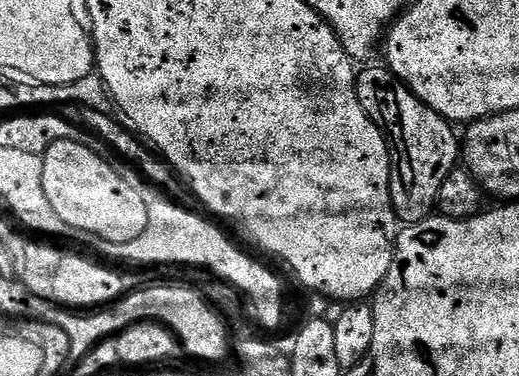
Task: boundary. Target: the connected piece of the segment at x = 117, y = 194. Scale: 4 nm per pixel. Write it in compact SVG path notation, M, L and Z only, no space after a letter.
M60 140L42 155L44 196L48 196L48 204L56 208L56 216L64 224L103 238L105 242L124 244L136 240L148 228L148 208L144 208L140 192L128 185L110 164L84 144Z

